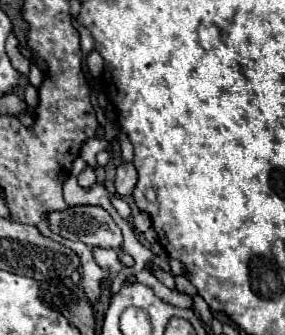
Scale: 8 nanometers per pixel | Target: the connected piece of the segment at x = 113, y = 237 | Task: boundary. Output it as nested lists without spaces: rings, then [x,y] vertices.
[[[69,206],[63,212],[51,212],[47,214],[47,222],[51,226],[51,232],[67,238],[67,240],[79,240],[91,248],[99,246],[99,248],[117,248],[123,242],[121,230],[117,228],[117,224],[113,222],[113,218],[109,216],[107,210],[103,210],[101,206]]]

